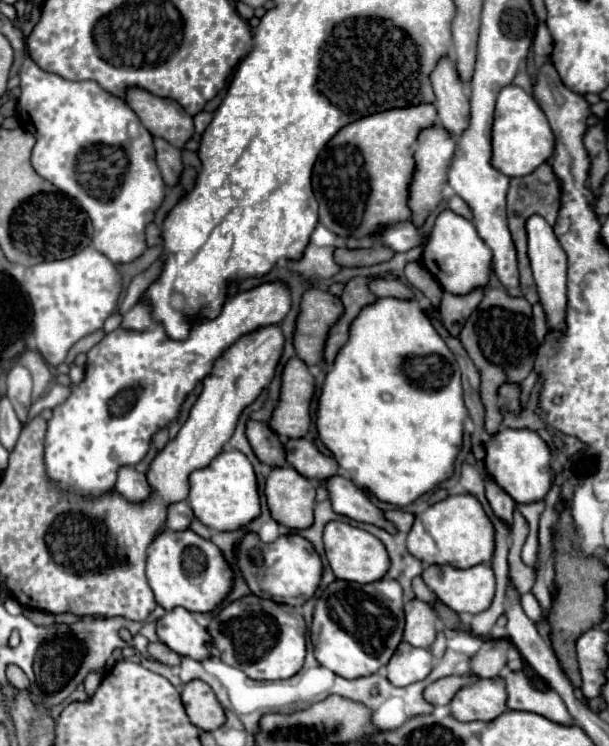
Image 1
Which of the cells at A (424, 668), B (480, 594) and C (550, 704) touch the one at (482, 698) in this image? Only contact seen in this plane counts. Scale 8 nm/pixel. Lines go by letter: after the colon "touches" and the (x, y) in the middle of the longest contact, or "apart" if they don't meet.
A: apart
B: apart
C: touches (505, 691)

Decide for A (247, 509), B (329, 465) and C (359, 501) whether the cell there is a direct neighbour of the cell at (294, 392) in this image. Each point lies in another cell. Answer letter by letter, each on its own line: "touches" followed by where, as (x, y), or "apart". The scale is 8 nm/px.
A: apart
B: touches (296, 439)
C: apart

